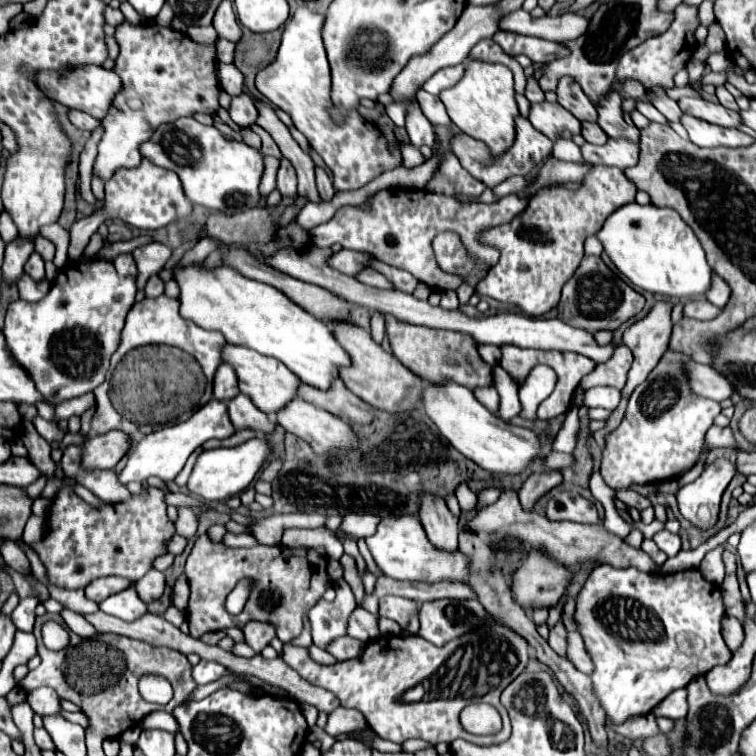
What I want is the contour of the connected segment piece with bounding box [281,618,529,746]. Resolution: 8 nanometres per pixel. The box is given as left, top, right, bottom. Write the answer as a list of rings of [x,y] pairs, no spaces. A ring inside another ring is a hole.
[[[495,618],[483,624],[483,628],[491,628],[491,632],[467,632],[463,638],[451,640],[443,648],[437,648],[419,636],[387,636],[369,642],[359,658],[335,666],[315,662],[309,656],[307,648],[293,644],[283,644],[281,658],[309,684],[331,690],[341,700],[341,706],[359,710],[365,716],[369,728],[377,732],[383,740],[403,744],[409,738],[423,738],[437,746],[439,742],[451,744],[453,740],[463,738],[473,744],[491,746],[505,742],[511,734],[509,716],[507,710],[501,706],[499,696],[525,670],[529,662],[529,646],[519,634],[515,634],[511,628]],[[477,632],[485,636],[477,636]],[[417,684],[425,688],[425,698],[421,698],[419,702],[403,702],[403,692],[415,688]],[[479,702],[487,702],[499,710],[503,718],[503,730],[499,734],[473,736],[461,726],[461,710],[469,704]]]

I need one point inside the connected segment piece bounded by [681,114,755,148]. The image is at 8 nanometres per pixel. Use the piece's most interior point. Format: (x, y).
(702, 133)

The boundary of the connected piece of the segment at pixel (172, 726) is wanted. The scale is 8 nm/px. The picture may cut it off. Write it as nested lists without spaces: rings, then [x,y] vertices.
[[[152,712],[145,717],[145,729],[161,729],[167,732],[177,732],[179,726],[175,722],[175,716],[169,712]]]

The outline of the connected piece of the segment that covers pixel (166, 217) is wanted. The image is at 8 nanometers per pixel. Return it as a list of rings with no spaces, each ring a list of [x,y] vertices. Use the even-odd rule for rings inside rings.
[[[143,158],[143,162],[137,168],[119,168],[105,184],[105,200],[101,208],[95,208],[91,216],[85,216],[75,222],[71,232],[71,246],[69,256],[73,260],[81,258],[83,248],[89,244],[91,232],[95,232],[105,220],[123,220],[129,226],[143,228],[143,230],[155,230],[161,226],[167,226],[169,222],[177,218],[185,218],[191,214],[191,202],[181,190],[181,182],[175,172],[161,168],[153,164],[151,160]]]

